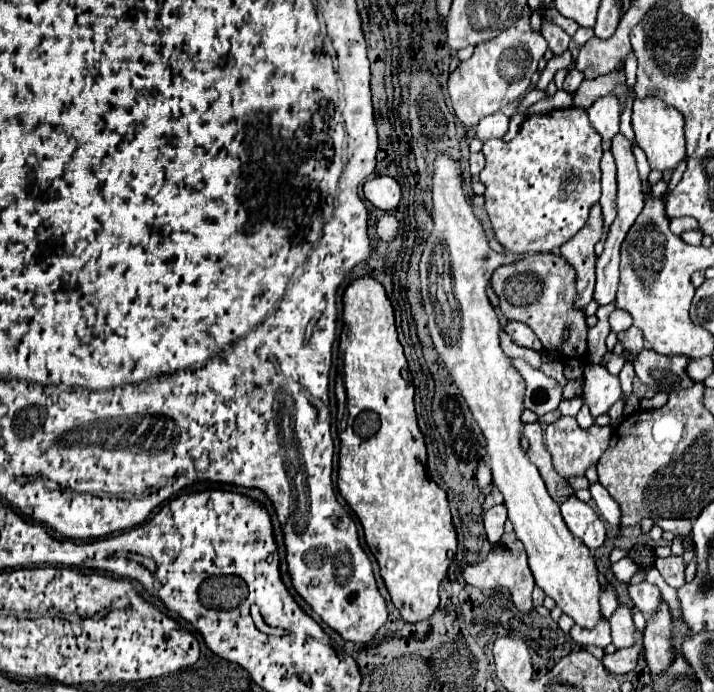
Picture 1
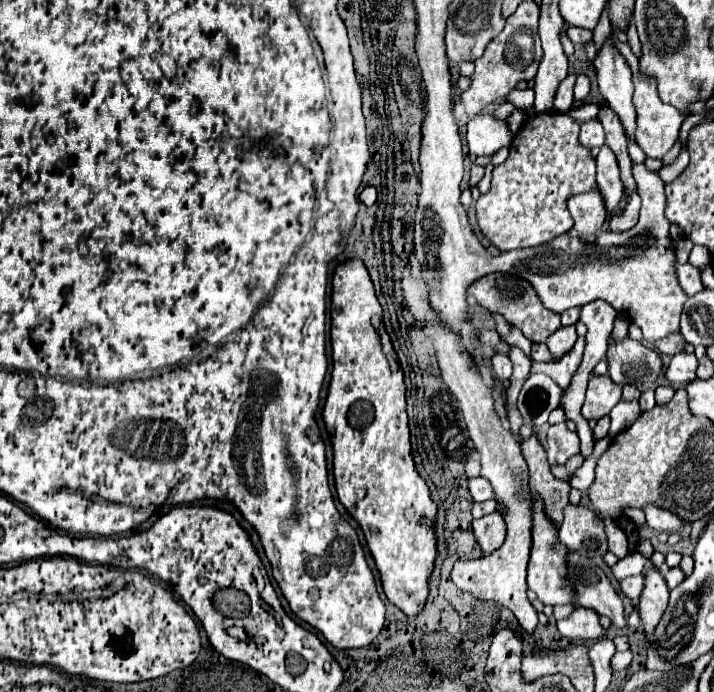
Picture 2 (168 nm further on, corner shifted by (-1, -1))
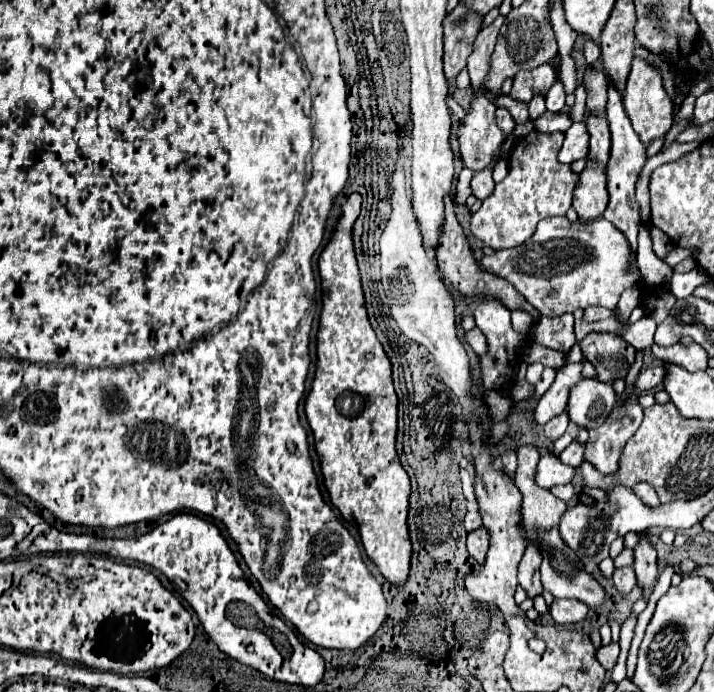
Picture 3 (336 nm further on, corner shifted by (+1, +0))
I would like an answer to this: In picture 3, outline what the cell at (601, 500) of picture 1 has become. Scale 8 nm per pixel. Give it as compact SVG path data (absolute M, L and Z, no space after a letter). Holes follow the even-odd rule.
M545 454L539 460L537 472L535 472L535 484L541 488L553 488L557 484L569 484L575 474L575 468L569 468L559 462L557 456Z

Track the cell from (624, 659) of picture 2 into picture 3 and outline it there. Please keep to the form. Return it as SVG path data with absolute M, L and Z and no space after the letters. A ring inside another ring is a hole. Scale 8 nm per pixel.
M611 642L607 646L602 646L595 652L595 658L601 662L601 666L605 670L611 670L617 662L617 656L619 656L619 644L617 642Z

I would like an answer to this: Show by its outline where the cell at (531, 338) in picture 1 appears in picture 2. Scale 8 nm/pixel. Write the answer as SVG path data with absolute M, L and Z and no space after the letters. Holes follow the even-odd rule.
M533 343L531 347L531 359L533 361L551 361L551 353L545 343Z

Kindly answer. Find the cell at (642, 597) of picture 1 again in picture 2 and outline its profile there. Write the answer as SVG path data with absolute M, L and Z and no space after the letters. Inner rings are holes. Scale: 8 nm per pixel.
M643 575L629 577L629 579L623 579L623 581L621 581L621 591L633 601L633 605L639 603L639 597L641 597L641 593L643 593L643 587L645 587Z

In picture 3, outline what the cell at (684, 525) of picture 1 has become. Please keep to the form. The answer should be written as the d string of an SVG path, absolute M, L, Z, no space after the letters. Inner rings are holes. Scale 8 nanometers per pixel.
M639 482L633 486L633 492L647 504L647 506L659 506L659 498L655 488L651 488L647 482Z

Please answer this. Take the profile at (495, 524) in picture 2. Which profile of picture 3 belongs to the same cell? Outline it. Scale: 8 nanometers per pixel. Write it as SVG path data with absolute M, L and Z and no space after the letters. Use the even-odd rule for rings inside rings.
M479 528L479 530L473 530L467 536L467 552L477 562L485 560L485 554L487 554L487 530Z

